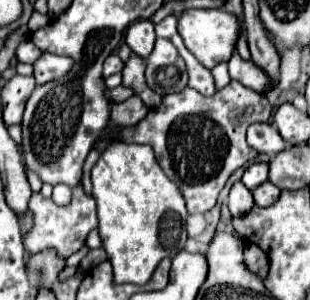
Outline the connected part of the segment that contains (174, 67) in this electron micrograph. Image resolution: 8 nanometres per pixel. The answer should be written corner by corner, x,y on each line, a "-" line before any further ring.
157,38
153,52
145,62
147,62
147,72
145,72
147,86
151,90
155,90
161,96
171,92
183,92
189,78
187,68
177,48
169,40

